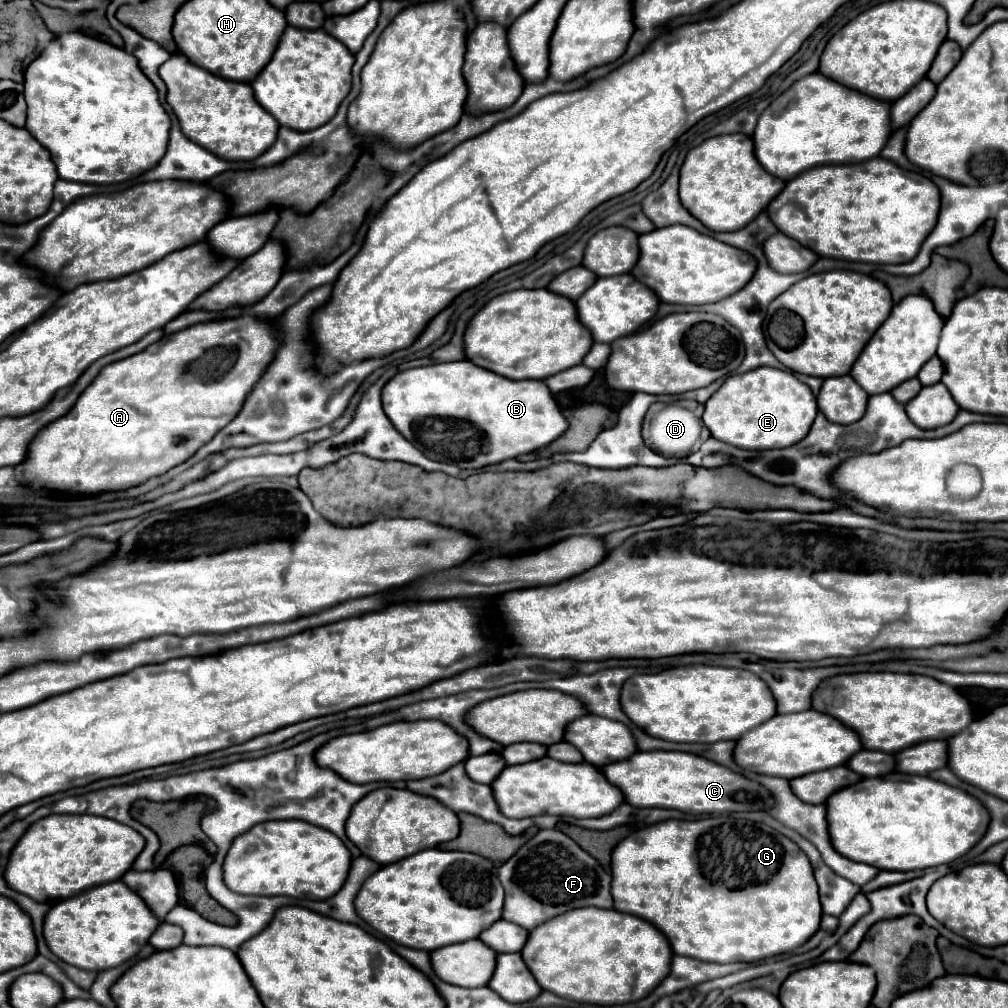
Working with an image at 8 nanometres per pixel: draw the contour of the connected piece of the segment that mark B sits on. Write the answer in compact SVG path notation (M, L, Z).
M470 360L396 374L382 390L382 406L394 428L422 454L458 468L482 468L536 452L568 430L568 420L542 380L510 380Z

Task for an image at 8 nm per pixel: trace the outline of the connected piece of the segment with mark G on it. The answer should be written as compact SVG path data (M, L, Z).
M712 816L702 820L666 820L630 834L612 852L612 896L614 896L614 910L648 920L668 938L674 954L700 958L702 962L758 962L770 956L790 952L808 942L818 932L822 918L820 898L816 894L816 880L812 878L812 866L808 862L808 856L792 840L788 840L774 828L734 816Z

